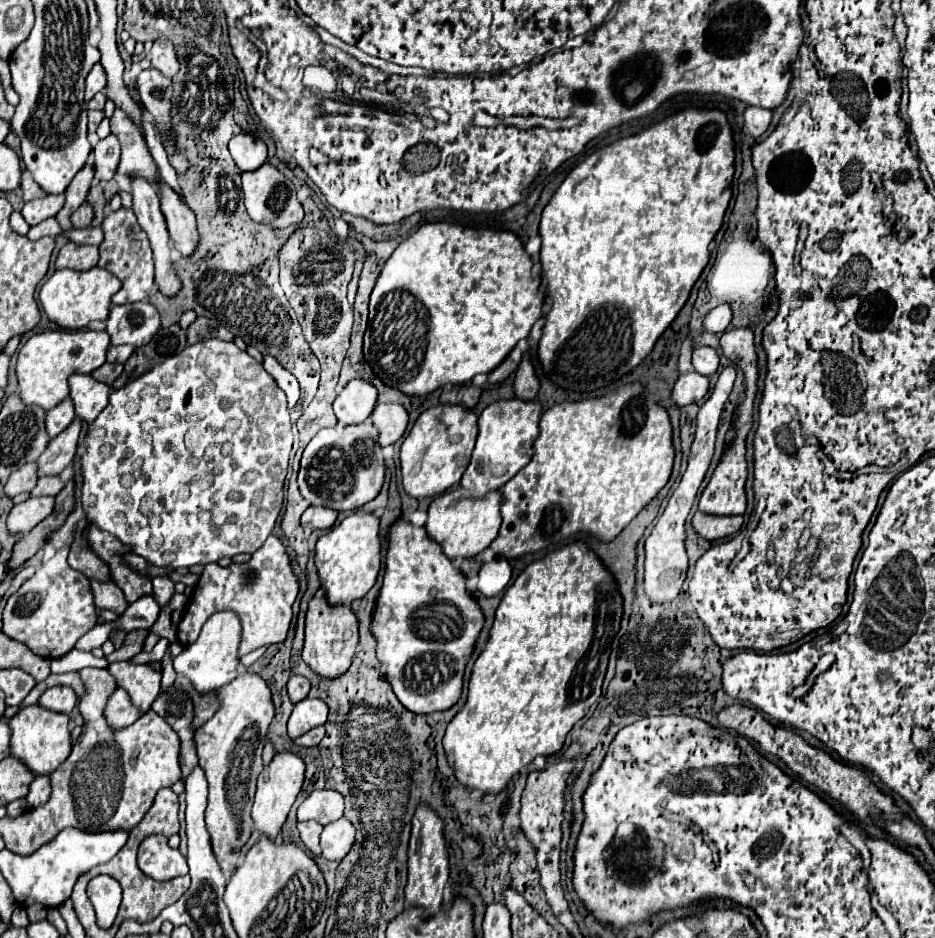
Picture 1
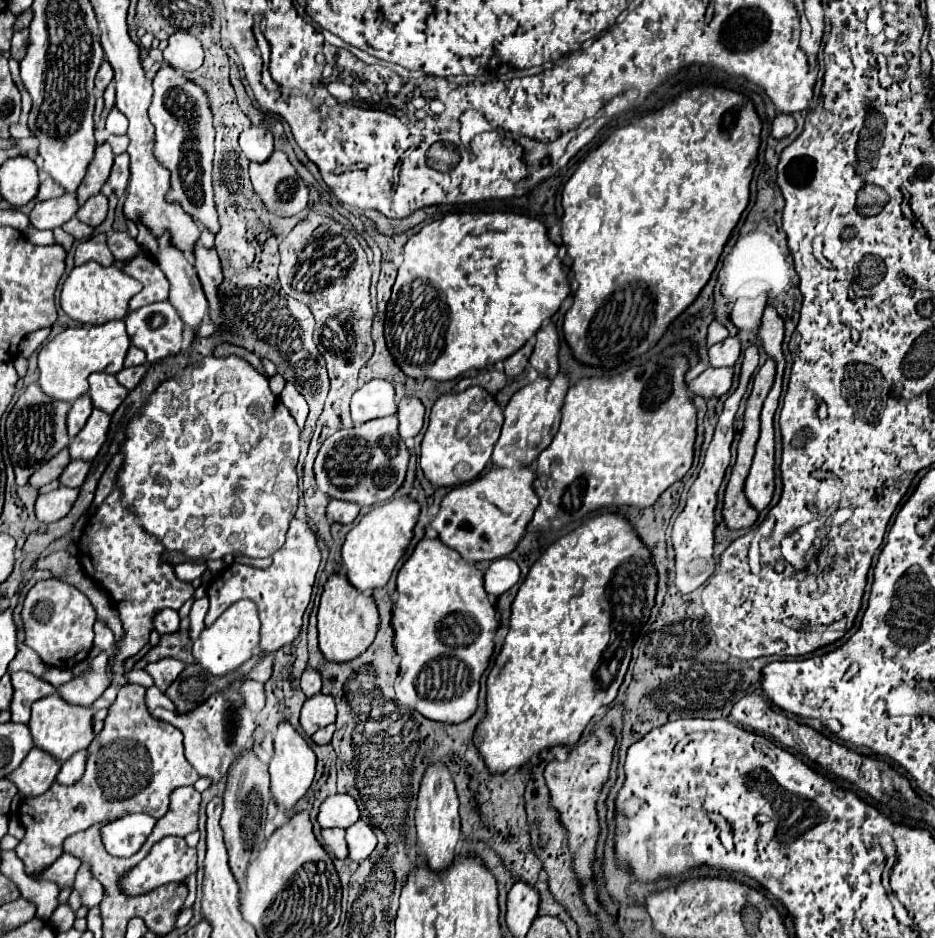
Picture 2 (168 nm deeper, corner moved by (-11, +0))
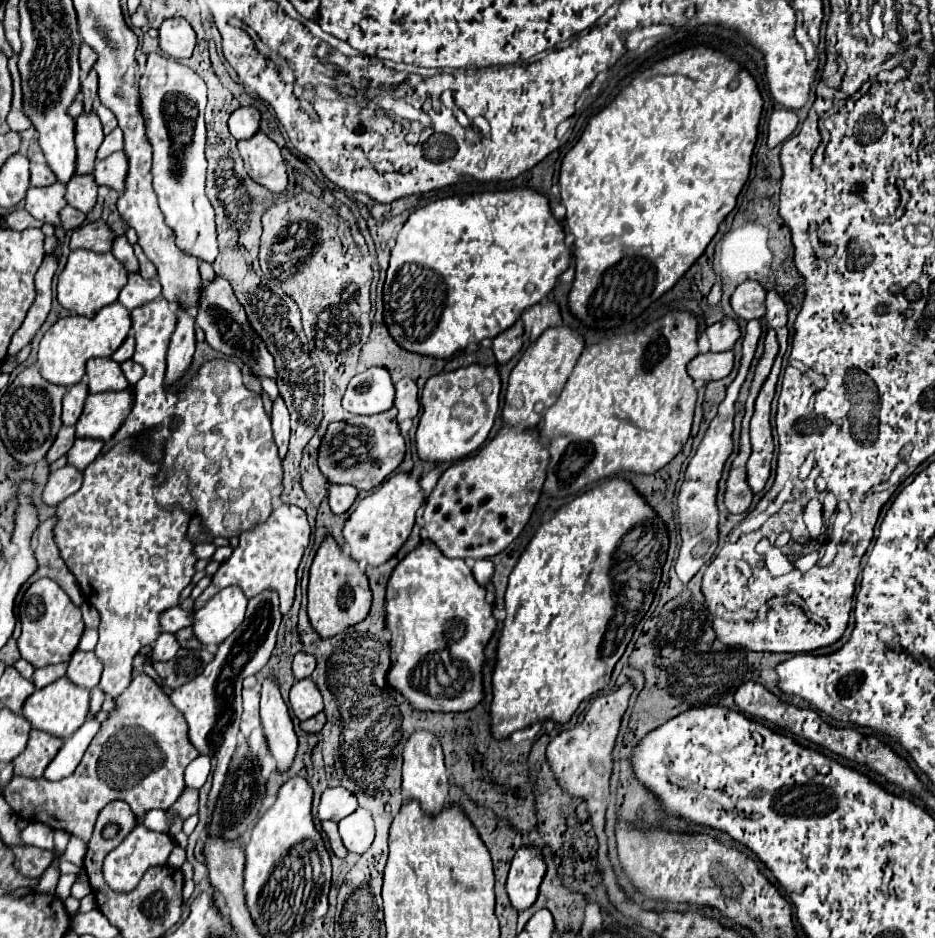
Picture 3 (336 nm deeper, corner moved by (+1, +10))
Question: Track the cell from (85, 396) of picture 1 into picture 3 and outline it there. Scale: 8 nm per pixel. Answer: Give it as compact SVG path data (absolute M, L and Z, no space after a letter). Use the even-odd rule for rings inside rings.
M95 358L87 362L87 378L89 378L89 392L117 392L129 388L127 378L123 376L119 364L111 358Z

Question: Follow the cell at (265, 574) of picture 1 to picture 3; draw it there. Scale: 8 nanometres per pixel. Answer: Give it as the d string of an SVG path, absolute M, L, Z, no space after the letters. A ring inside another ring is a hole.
M287 504L279 506L277 510L273 510L271 518L263 526L257 526L255 530L249 530L247 534L241 536L241 542L233 550L231 558L219 566L207 590L195 600L195 608L199 610L219 590L235 584L245 592L247 598L253 598L263 590L275 590L281 598L281 614L287 614L293 606L297 568L301 564L305 548L309 546L309 538L311 538L311 528L307 524L307 514L297 506L287 506Z

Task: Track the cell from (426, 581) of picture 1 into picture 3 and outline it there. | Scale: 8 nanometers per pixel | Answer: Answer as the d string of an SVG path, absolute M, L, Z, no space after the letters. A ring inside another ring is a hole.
M423 540L415 550L399 560L387 582L385 620L391 632L391 670L387 682L399 690L411 706L431 712L465 712L483 700L483 648L495 630L495 618L485 600L485 590L475 582L471 568L461 558L447 558L433 542Z

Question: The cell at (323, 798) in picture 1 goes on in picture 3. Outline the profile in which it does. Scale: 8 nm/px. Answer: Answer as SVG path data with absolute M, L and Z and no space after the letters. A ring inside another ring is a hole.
M337 786L337 788L327 788L321 794L321 802L319 802L319 810L317 816L321 820L333 820L339 822L341 818L349 816L351 812L355 812L357 808L357 800L353 794L349 794L349 790Z

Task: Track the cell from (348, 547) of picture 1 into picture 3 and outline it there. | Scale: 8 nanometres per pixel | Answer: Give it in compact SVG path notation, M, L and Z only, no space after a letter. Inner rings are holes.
M395 474L387 478L377 492L365 496L343 526L345 546L353 562L365 566L379 566L387 562L407 540L415 524L415 512L423 506L423 490L419 480L411 474Z

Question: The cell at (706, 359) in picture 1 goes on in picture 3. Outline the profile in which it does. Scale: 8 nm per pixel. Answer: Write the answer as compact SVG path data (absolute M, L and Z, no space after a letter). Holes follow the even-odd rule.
M723 318L705 330L711 342L711 352L731 350L739 338L739 324L733 318Z

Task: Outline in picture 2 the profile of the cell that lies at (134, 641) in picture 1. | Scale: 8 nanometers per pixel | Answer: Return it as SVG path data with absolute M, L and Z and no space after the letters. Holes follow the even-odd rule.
M189 630L167 634L167 636L161 636L159 646L151 648L145 658L149 662L155 662L155 660L159 660L163 656L171 656L171 658L179 658L183 662L195 662L195 658L191 656L191 644L193 642L189 638Z

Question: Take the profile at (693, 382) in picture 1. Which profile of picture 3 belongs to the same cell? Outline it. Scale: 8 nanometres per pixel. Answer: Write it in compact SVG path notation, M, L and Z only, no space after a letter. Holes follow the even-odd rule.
M707 352L707 354L699 354L695 356L689 364L687 364L687 372L693 380L703 380L703 382L711 382L711 380L721 380L725 378L733 368L733 352Z

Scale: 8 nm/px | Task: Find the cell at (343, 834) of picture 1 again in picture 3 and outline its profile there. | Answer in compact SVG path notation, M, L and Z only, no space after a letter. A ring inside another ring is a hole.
M357 808L353 814L349 814L347 818L339 820L337 826L339 826L341 840L343 840L343 844L345 844L345 848L349 852L363 854L371 846L371 842L375 838L373 818L363 808Z

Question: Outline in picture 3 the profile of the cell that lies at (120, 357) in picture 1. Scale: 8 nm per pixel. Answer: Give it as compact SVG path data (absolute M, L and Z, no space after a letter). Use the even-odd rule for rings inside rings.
M131 334L125 338L125 342L117 348L117 352L111 356L115 362L125 362L125 360L129 360L131 356L133 356L133 348L135 348L135 340L131 338Z

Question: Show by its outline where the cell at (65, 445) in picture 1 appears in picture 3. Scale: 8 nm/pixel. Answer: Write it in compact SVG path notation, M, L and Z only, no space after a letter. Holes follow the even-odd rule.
M131 388L123 392L89 394L85 408L75 424L75 438L93 438L107 442L127 418L131 406Z

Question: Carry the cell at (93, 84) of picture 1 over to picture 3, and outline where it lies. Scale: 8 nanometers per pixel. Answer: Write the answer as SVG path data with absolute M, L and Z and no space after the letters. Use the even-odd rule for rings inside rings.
M81 44L81 52L79 52L79 64L81 64L81 76L85 78L89 74L89 70L93 68L93 64L97 62L97 54L87 46Z

